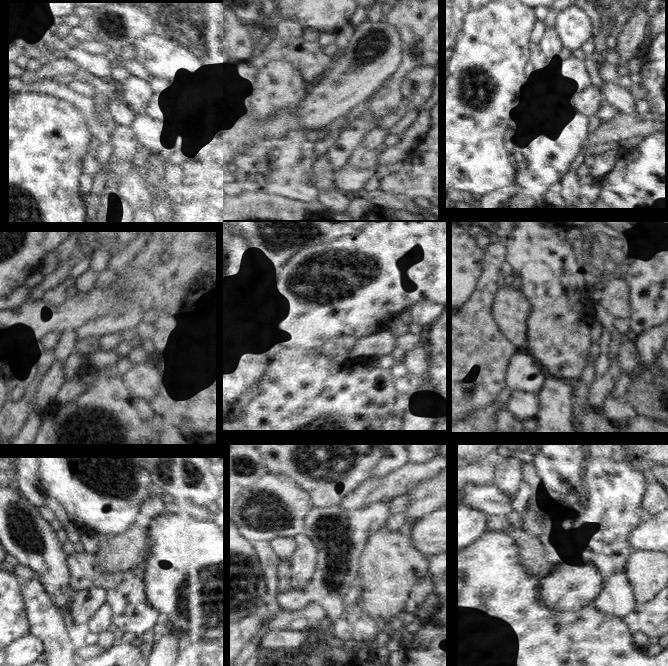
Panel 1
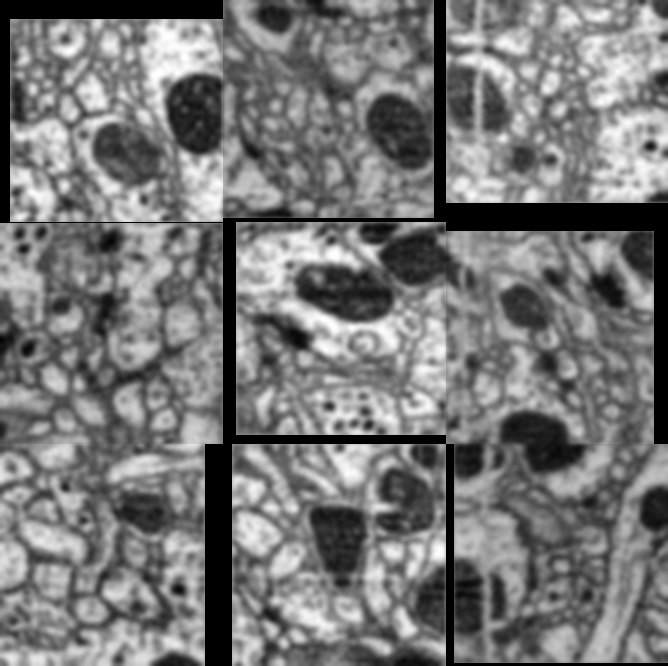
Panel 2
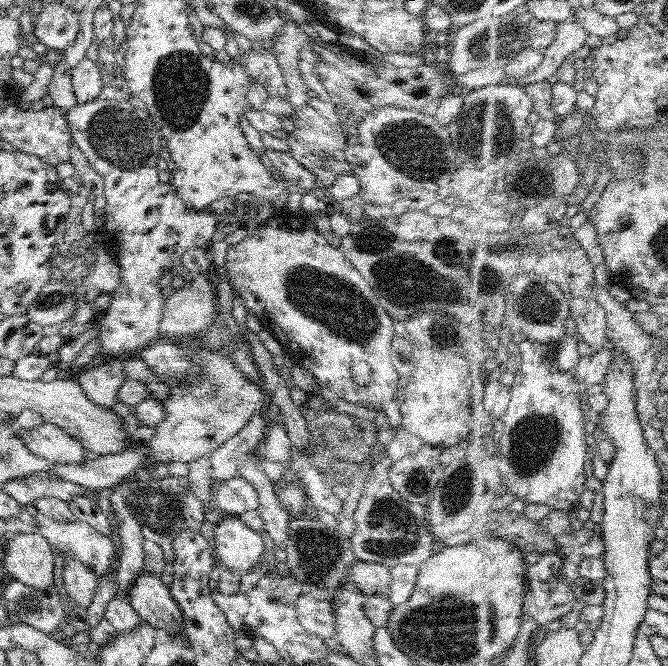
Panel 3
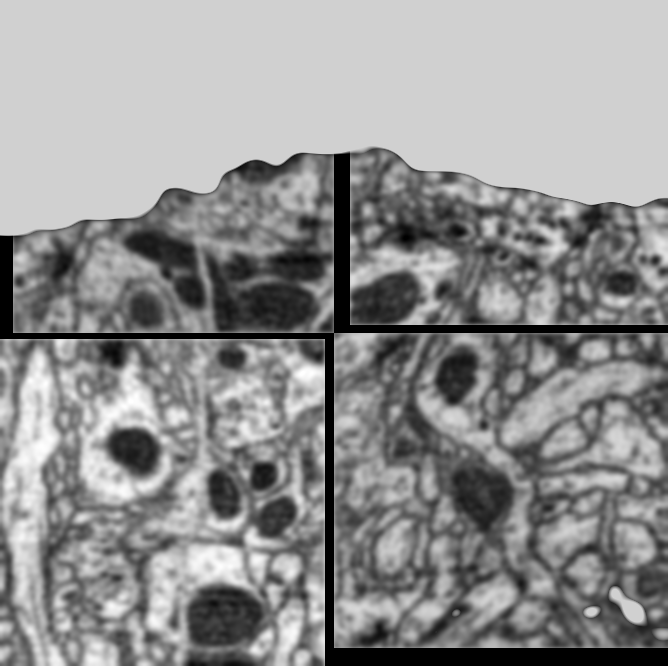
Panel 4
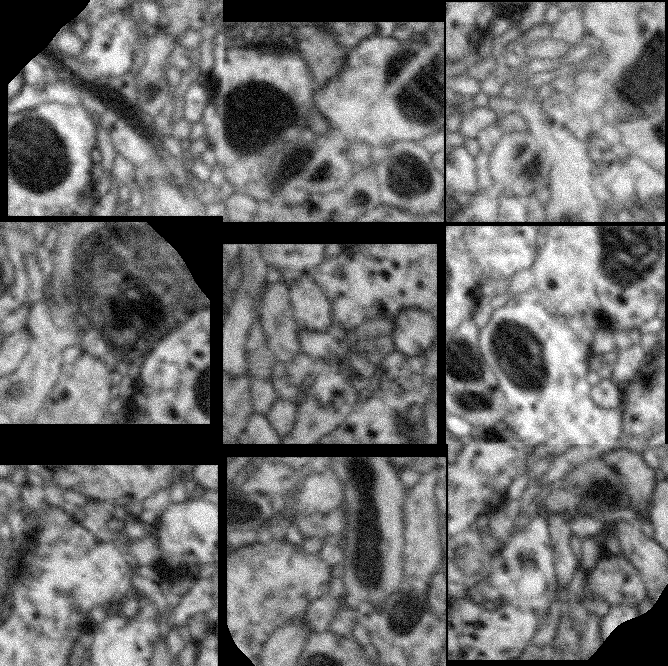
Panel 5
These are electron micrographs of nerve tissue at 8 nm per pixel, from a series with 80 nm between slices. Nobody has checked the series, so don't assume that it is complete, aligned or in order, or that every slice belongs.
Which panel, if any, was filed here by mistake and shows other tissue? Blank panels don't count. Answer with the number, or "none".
none

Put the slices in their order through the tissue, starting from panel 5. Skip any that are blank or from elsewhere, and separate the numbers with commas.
5, 1, 2, 3, 4

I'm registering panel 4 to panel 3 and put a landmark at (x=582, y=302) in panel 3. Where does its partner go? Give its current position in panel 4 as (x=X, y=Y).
(x=101, y=294)

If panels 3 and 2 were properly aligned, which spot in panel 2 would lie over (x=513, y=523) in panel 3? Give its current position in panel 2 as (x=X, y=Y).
(x=522, y=505)

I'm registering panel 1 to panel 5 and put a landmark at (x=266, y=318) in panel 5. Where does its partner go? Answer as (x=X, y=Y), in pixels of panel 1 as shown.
(x=435, y=475)

